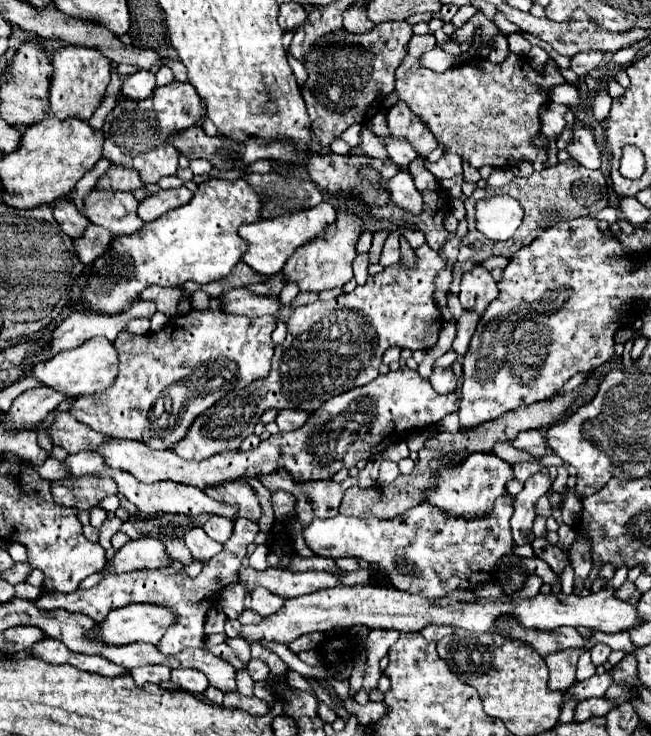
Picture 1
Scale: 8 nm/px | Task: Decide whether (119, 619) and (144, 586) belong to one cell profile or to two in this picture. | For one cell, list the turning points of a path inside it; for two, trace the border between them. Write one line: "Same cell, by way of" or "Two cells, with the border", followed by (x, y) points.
Two cells, with the border (98, 624), (100, 622), (103, 622), (112, 610), (120, 609), (132, 604), (158, 605), (160, 608), (168, 609), (168, 612), (171, 612), (172, 616)

